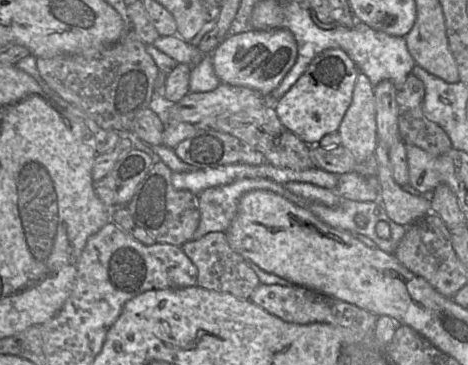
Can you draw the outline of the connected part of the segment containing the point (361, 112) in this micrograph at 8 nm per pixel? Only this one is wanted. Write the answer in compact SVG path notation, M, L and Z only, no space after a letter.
M358 75L352 102L337 133L343 146L360 163L375 154L378 146L374 87L368 77Z

